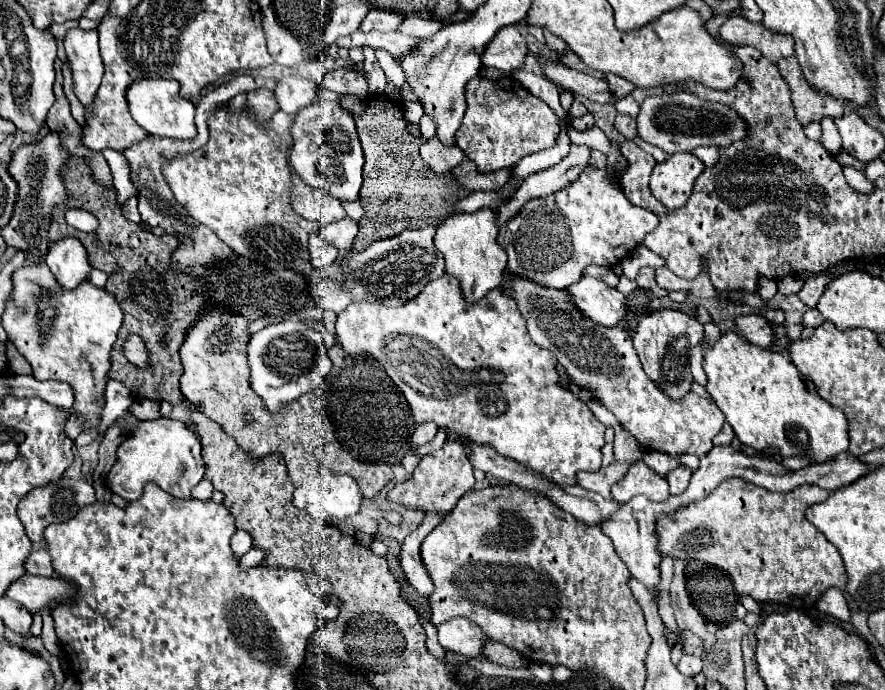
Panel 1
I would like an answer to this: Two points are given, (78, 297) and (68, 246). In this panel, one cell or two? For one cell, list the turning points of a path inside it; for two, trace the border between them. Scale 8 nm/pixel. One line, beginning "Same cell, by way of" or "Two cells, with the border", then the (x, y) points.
Two cells, with the border (43, 262), (47, 263), (59, 284), (62, 284), (63, 288), (67, 290), (76, 288), (83, 280), (88, 279)

